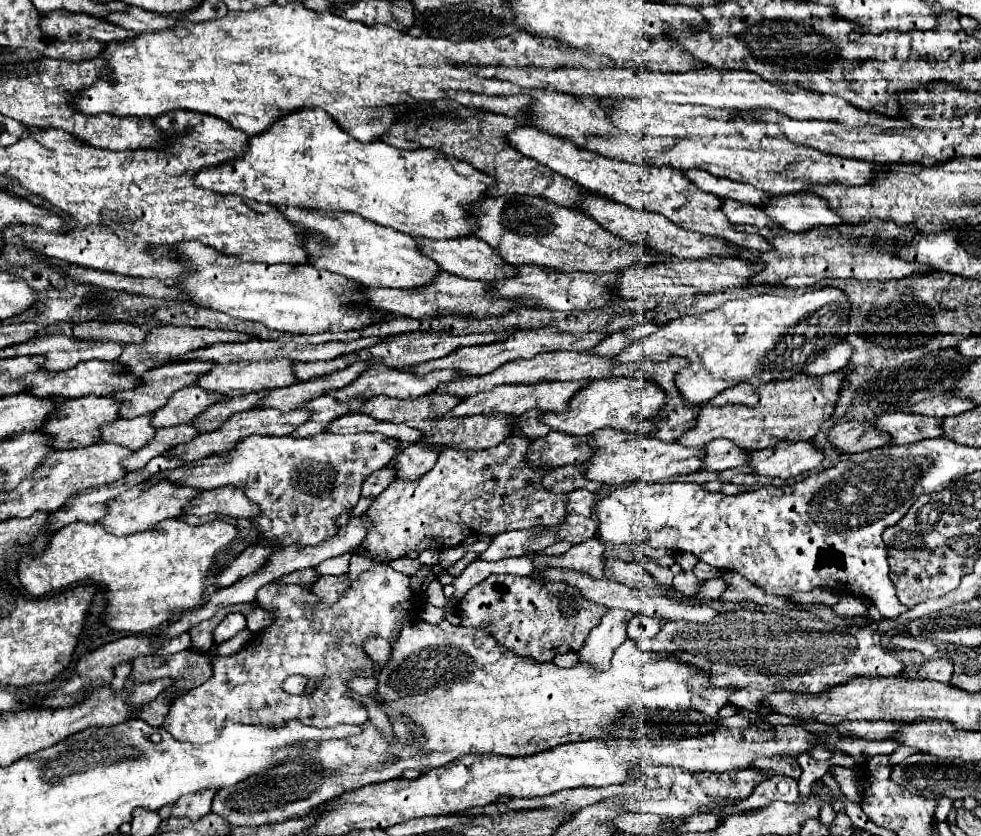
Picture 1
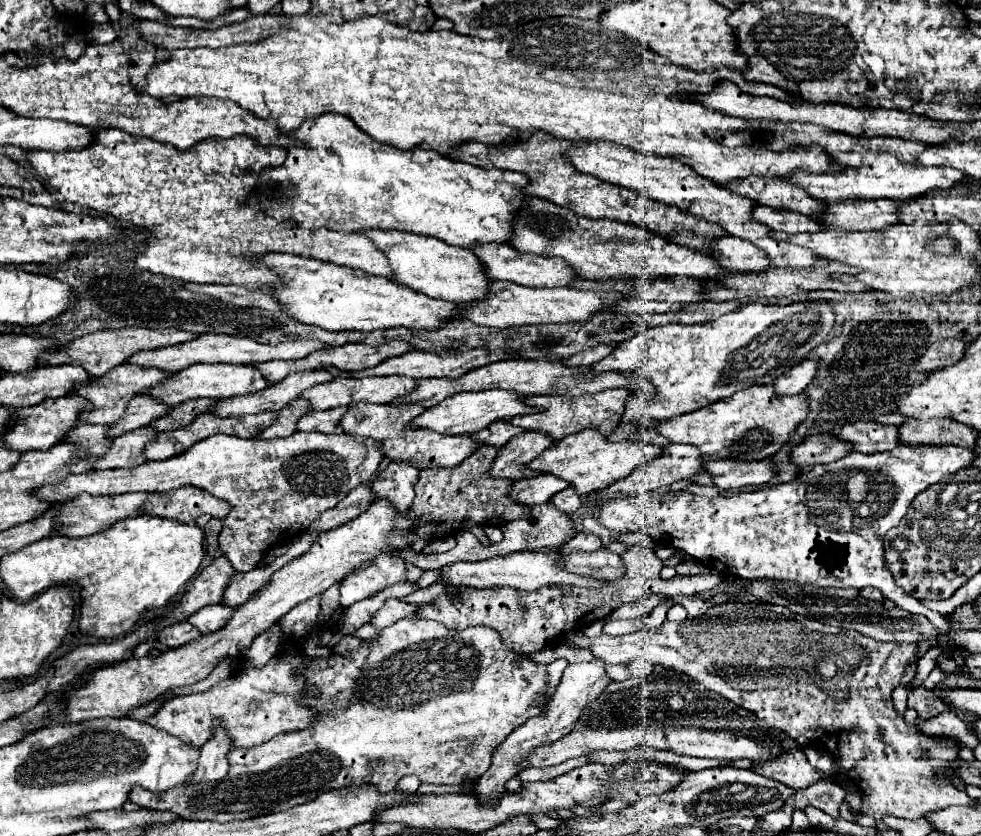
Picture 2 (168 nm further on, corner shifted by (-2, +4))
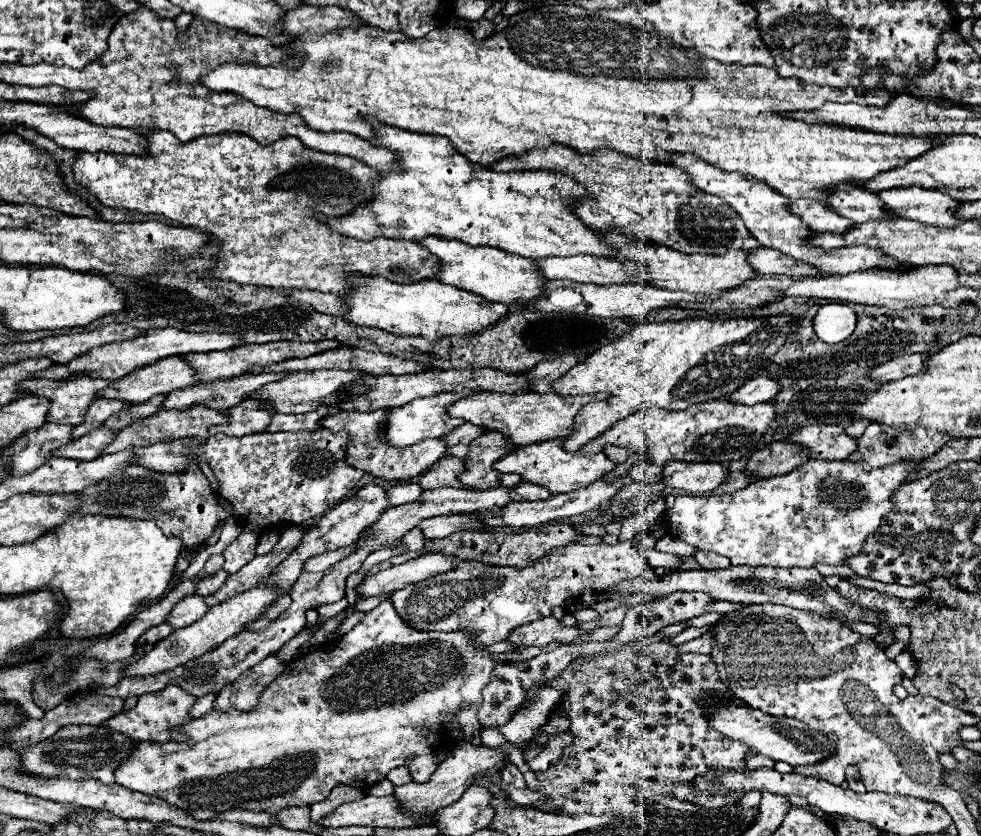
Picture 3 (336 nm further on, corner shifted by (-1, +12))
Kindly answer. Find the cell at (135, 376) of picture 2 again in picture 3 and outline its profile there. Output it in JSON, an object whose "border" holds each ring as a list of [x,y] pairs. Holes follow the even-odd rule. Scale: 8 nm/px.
{"border":[[[76,374],[64,380],[44,380],[44,378],[30,378],[20,384],[20,388],[36,394],[46,396],[50,400],[48,420],[58,424],[82,424],[88,406],[96,400],[98,392],[106,388],[112,380],[96,378],[88,374]]]}

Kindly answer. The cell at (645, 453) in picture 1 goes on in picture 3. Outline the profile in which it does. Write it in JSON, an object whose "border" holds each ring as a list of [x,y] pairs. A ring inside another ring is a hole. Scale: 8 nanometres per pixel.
{"border":[[[548,440],[548,442],[536,442],[530,446],[522,446],[516,452],[510,452],[508,456],[500,458],[494,468],[498,472],[516,472],[526,482],[542,484],[554,494],[560,492],[572,492],[578,488],[586,488],[588,484],[600,480],[606,476],[606,472],[614,470],[616,462],[610,460],[604,452],[598,454],[584,454],[584,452],[568,452],[564,450],[564,440]]]}

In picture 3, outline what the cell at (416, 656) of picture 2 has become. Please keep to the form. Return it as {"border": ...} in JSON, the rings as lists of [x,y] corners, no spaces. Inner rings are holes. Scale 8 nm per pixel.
{"border":[[[384,600],[378,608],[374,608],[372,612],[366,614],[366,618],[356,624],[350,632],[346,632],[340,640],[332,640],[326,642],[326,646],[316,648],[312,652],[304,652],[300,654],[296,660],[288,662],[284,672],[272,682],[268,684],[268,688],[262,692],[258,704],[254,710],[250,712],[216,712],[212,710],[210,714],[204,714],[202,718],[196,718],[188,724],[184,724],[184,734],[188,734],[188,742],[178,744],[178,742],[166,742],[166,744],[156,744],[156,742],[138,742],[132,756],[120,764],[120,768],[116,770],[116,782],[128,790],[134,792],[142,792],[148,796],[160,796],[162,800],[166,800],[168,804],[182,808],[182,810],[230,810],[230,808],[246,808],[246,810],[270,810],[270,812],[278,812],[286,806],[312,806],[316,802],[322,802],[330,790],[336,784],[348,784],[360,790],[368,790],[372,784],[380,782],[386,778],[386,774],[396,768],[402,766],[408,760],[408,768],[410,774],[416,782],[426,782],[430,780],[430,776],[436,772],[438,766],[438,754],[446,752],[450,746],[450,734],[454,728],[460,730],[458,724],[458,714],[468,706],[472,710],[480,710],[482,706],[482,690],[484,686],[490,684],[490,674],[498,664],[506,664],[506,662],[496,662],[494,654],[486,650],[486,646],[476,642],[476,636],[468,630],[458,630],[458,632],[422,632],[422,630],[414,630],[408,624],[404,624],[404,620],[400,620],[398,612],[394,610],[390,600]]]}

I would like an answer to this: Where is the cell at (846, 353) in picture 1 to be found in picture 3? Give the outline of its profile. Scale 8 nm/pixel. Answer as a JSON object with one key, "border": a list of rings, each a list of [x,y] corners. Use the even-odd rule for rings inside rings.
{"border":[[[756,376],[736,392],[728,394],[728,400],[742,404],[758,404],[758,402],[770,402],[776,396],[776,392],[780,392],[780,382],[772,380],[770,376]]]}

